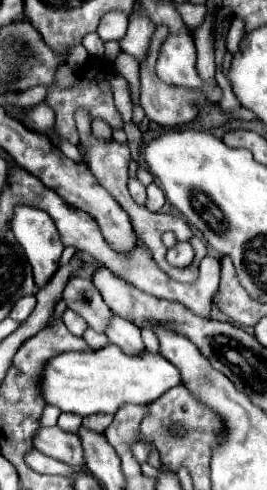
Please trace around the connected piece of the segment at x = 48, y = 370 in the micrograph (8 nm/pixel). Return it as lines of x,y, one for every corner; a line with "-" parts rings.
107,344
105,348
91,350
91,352
61,352
45,364
41,372
41,398
45,404
57,406
61,412
73,412
79,416
89,416
95,412
107,412
115,414
123,404
133,402
133,404
151,404
155,402
161,394
165,394
169,388
181,384
181,374
179,370
165,360
161,354
151,354
145,352
141,356
127,356
119,350
119,346

